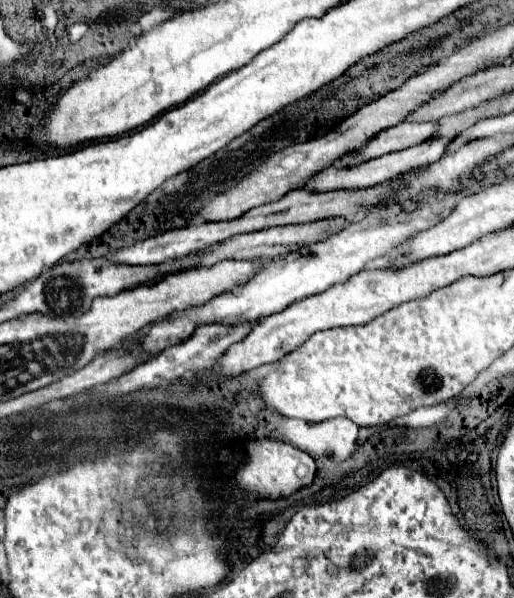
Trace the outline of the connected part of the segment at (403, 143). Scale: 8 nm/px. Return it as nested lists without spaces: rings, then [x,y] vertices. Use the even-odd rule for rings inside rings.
[[[407,121],[403,125],[397,125],[393,129],[383,131],[379,137],[369,141],[363,149],[341,157],[335,163],[335,167],[339,167],[339,169],[357,167],[365,159],[371,159],[371,157],[377,157],[377,155],[383,155],[383,153],[389,153],[389,151],[397,151],[397,149],[407,149],[409,145],[417,145],[417,143],[429,139],[433,131],[435,131],[435,123]]]

